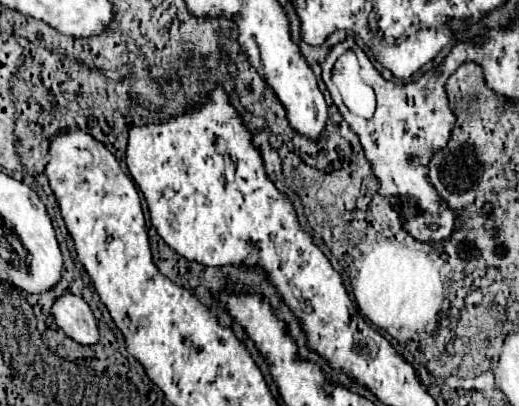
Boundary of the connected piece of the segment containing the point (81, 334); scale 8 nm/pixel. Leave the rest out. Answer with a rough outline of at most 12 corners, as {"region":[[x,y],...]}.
{"region":[[82,296],[54,300],[56,324],[80,344],[98,342],[94,314]]}

